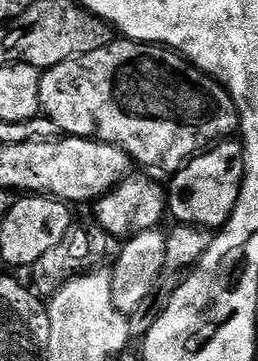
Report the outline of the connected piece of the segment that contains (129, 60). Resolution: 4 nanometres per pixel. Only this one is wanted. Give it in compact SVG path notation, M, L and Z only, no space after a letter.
M127 39L113 40L111 45L102 47L98 51L90 51L90 55L82 55L70 59L66 63L58 63L53 69L43 70L40 79L40 107L43 116L51 119L61 134L69 137L95 137L98 141L105 141L125 149L137 166L145 165L148 169L161 169L167 175L174 175L188 164L198 153L222 141L231 138L240 128L240 112L236 110L234 99L208 73L203 73L196 65L191 65L181 53L174 49L166 49L163 45L141 45L138 41Z

